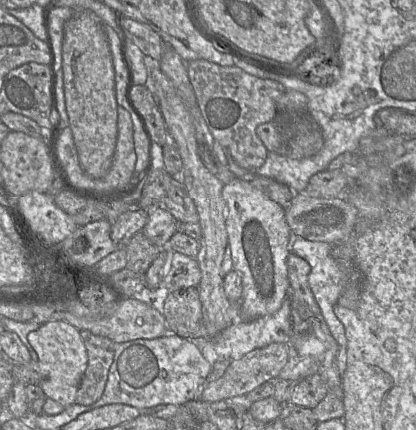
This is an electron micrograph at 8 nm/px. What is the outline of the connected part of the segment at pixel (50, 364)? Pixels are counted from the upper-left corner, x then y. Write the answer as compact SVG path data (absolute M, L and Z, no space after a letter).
M53 321L29 333L28 341L39 359L40 386L48 398L65 408L76 402L80 382L88 366L88 355L81 331L63 321Z

